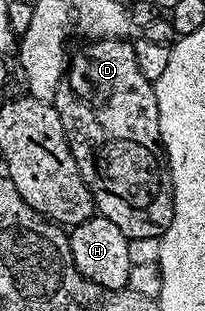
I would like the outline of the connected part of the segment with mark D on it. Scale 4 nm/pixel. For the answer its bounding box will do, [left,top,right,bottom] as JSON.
[52,38,173,238]

